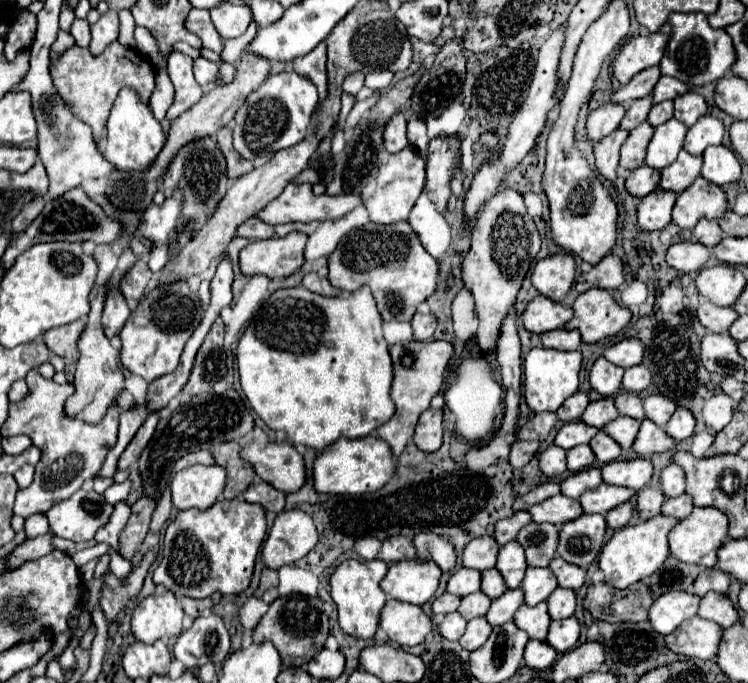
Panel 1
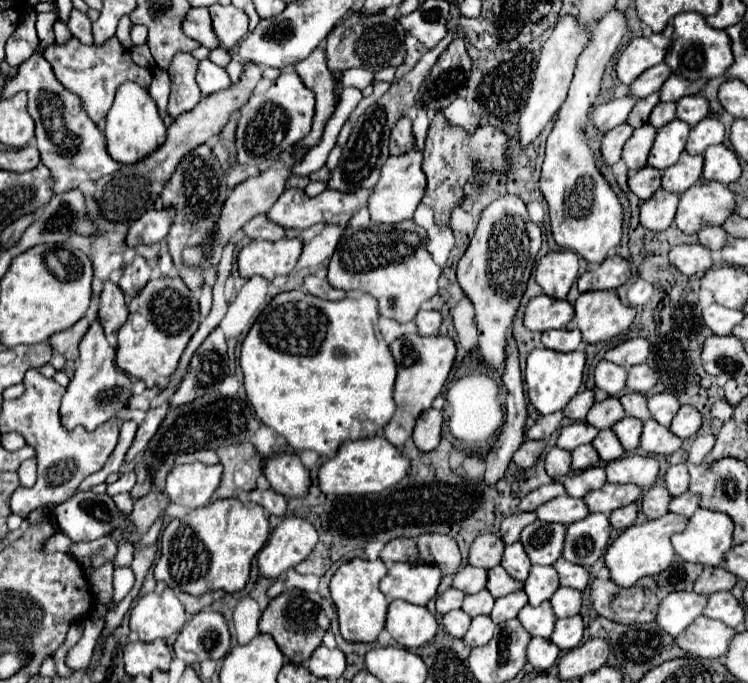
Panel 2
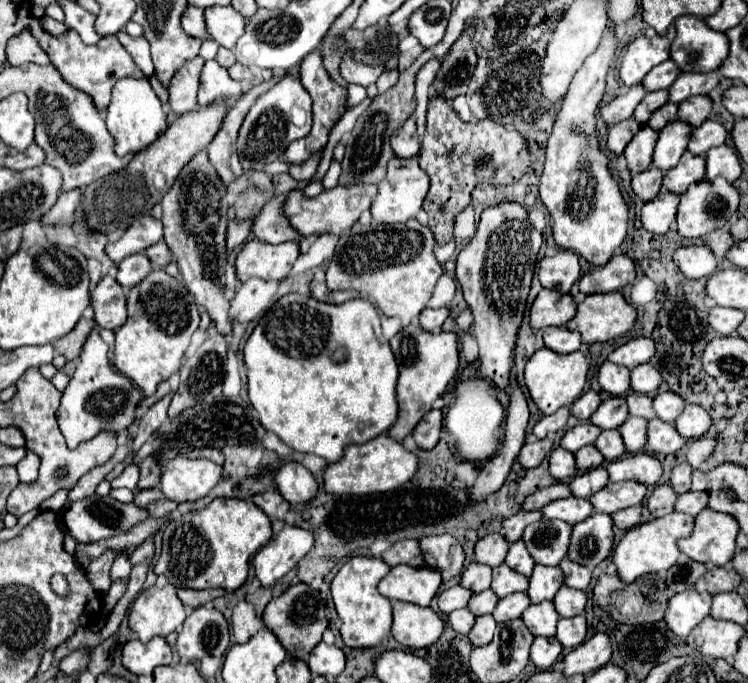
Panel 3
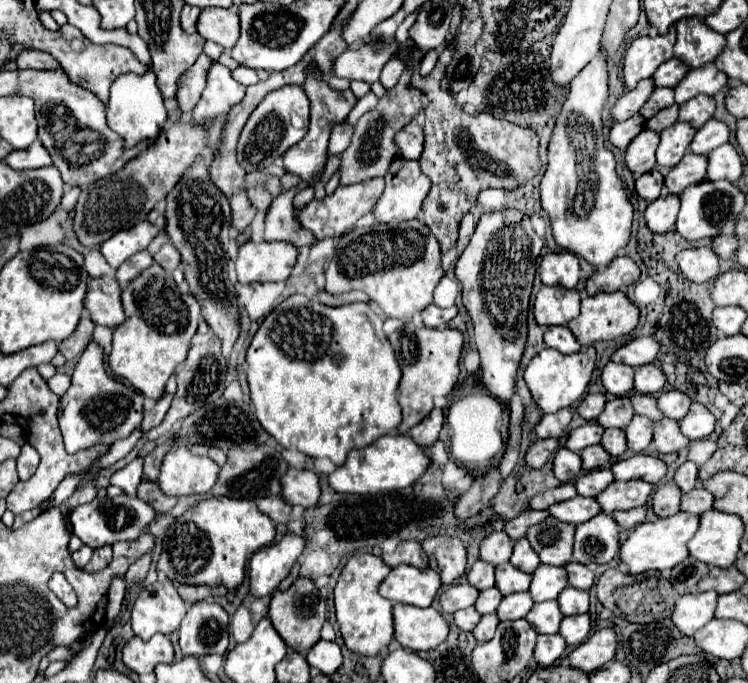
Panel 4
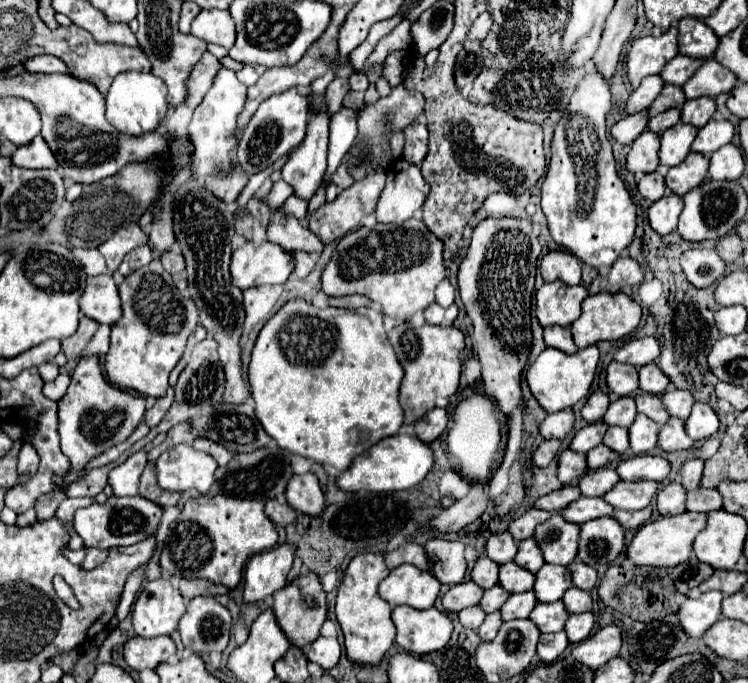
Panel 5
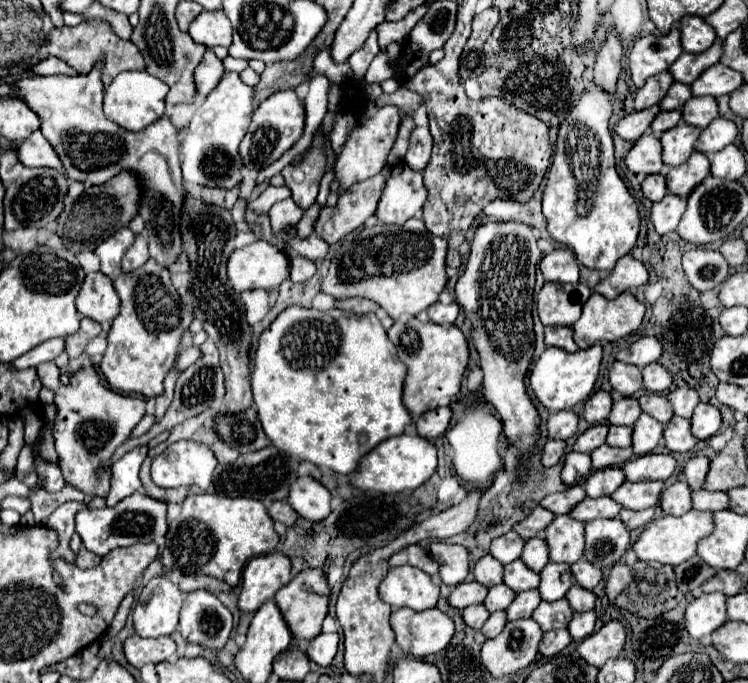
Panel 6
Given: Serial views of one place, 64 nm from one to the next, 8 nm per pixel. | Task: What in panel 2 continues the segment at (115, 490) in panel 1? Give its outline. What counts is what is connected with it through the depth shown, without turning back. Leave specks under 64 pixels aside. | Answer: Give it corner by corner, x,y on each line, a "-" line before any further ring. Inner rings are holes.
130,472
130,474
124,474
124,476
122,476
122,478
118,478
114,484
108,484
108,490
106,490
106,494
112,498
112,496
116,496
116,494
130,492
130,490
134,488
134,484
136,484
136,476
134,476
134,472

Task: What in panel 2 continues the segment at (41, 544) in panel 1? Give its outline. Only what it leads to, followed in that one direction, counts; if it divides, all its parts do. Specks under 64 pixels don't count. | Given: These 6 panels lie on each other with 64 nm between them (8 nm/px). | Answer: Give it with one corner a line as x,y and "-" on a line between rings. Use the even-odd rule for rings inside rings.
54,532
46,542
44,542
44,550
46,552
64,552
67,553
72,541
63,534

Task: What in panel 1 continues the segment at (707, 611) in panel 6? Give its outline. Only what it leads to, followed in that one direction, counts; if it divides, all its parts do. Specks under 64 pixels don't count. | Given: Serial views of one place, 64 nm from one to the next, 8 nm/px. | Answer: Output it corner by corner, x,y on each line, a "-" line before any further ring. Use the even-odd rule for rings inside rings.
666,592
658,596
648,612
648,620
658,634
674,632
684,620
696,616
700,598
690,592

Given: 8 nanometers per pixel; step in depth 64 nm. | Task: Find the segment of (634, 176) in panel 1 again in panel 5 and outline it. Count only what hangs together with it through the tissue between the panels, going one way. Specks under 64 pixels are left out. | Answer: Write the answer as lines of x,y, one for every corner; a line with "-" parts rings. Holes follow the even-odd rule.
650,172
644,174
642,180
638,182
638,192
646,198
646,200
660,200
660,196
664,196
666,192
666,184
664,184
664,176
658,172

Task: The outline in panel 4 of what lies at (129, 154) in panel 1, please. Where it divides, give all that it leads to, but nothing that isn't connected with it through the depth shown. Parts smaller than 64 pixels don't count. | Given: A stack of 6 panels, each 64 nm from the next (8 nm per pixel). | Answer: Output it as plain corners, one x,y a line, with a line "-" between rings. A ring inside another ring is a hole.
146,72
144,76
136,76
136,74
118,76
110,88
106,118
108,118
108,126
122,136
124,148
132,148
146,140
156,140
166,124
166,108
154,72

